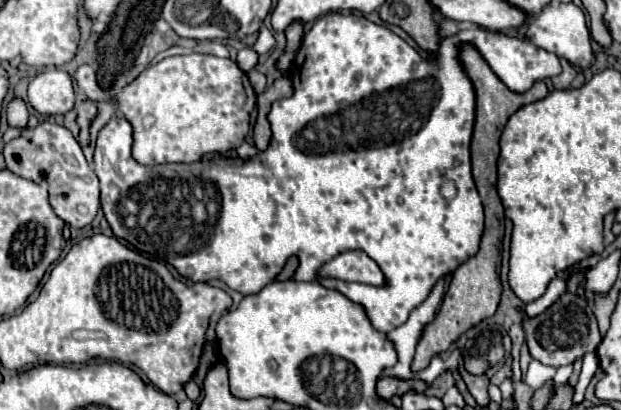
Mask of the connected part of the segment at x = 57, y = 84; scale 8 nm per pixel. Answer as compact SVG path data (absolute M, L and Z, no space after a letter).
M47 69L29 83L27 99L29 105L41 115L63 115L71 111L75 103L73 81L65 71Z

